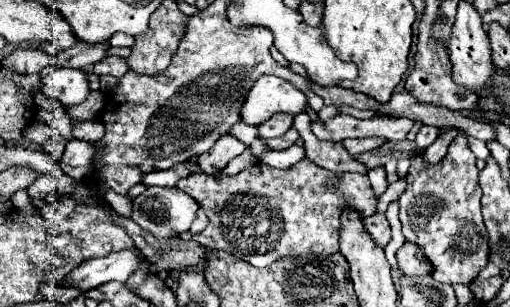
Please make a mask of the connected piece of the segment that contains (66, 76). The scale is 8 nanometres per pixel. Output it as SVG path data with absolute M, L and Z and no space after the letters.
M54 69L42 81L42 91L60 105L76 105L90 95L90 79L84 69Z

